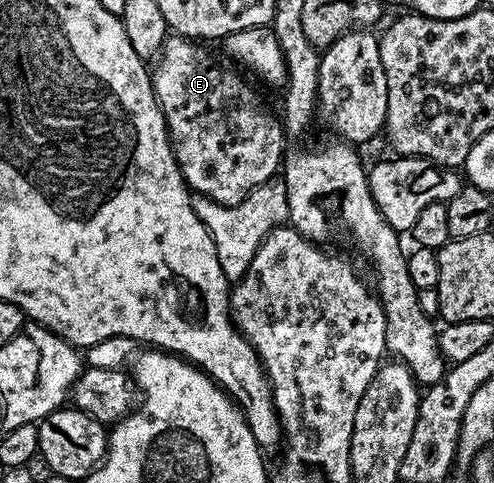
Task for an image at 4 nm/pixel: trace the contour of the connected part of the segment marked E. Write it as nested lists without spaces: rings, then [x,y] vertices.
[[[177,34],[167,35],[165,42],[162,44],[162,50],[158,53],[156,63],[153,65],[152,71],[150,72],[150,81],[154,87],[154,93],[158,99],[160,110],[166,119],[166,133],[170,136],[170,145],[174,151],[174,157],[178,163],[178,168],[182,171],[182,176],[186,180],[186,187],[190,189],[191,193],[206,195],[208,200],[214,205],[232,207],[236,206],[238,203],[244,202],[244,200],[248,198],[250,192],[256,190],[261,184],[268,183],[269,180],[275,179],[276,173],[279,171],[280,165],[284,160],[284,147],[282,148],[282,140],[284,141],[284,124],[279,117],[277,120],[277,118],[270,113],[270,108],[262,101],[261,94],[241,76],[243,73],[239,71],[237,67],[234,67],[235,69],[225,68],[225,66],[206,48],[209,47],[203,46],[201,43],[195,42],[187,37]]]

